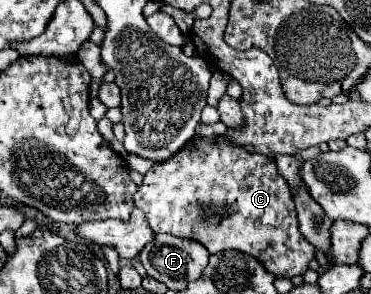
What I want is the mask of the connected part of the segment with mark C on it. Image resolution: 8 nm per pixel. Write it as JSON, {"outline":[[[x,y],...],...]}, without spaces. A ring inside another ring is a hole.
{"outline":[[[195,136],[165,164],[153,164],[145,174],[143,184],[133,196],[135,206],[145,212],[145,218],[155,234],[165,232],[179,238],[189,238],[201,242],[209,254],[223,250],[239,250],[257,258],[275,278],[293,278],[307,272],[309,260],[315,256],[315,248],[299,232],[297,212],[293,196],[289,196],[289,186],[281,180],[277,166],[265,154],[249,152],[237,146],[225,136]]]}

